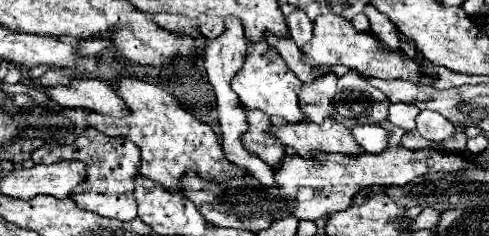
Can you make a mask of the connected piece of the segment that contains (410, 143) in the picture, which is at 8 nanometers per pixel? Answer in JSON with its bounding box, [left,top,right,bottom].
[400,133,436,149]

